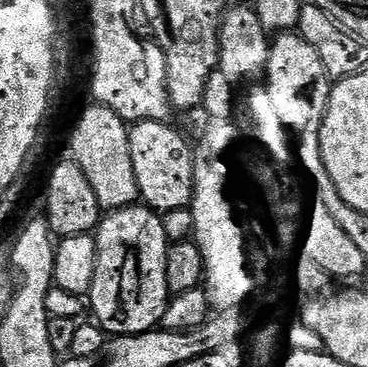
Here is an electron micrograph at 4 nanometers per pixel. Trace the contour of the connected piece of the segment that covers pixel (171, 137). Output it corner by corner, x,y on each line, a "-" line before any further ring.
136,122
129,127
132,148
132,168
136,168
136,184
139,199
159,215
172,212
176,208
187,208
194,196
194,163
196,155
190,151
186,138
178,130
173,130
170,122

